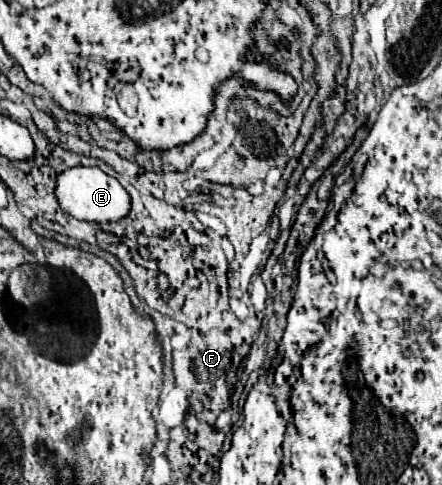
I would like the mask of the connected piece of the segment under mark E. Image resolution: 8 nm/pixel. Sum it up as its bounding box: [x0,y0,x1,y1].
[55,167,129,223]

